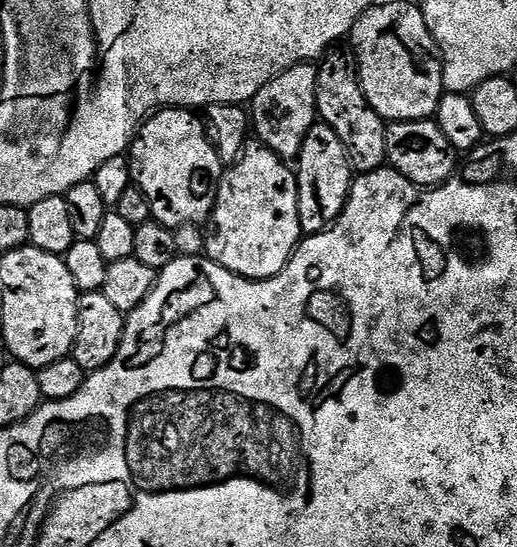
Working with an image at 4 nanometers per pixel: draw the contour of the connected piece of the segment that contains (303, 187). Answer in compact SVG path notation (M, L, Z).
M316 121L307 131L307 135L299 144L297 211L300 215L300 225L305 236L322 233L338 221L343 213L355 179L355 172L348 167L346 148L332 127L321 121Z

